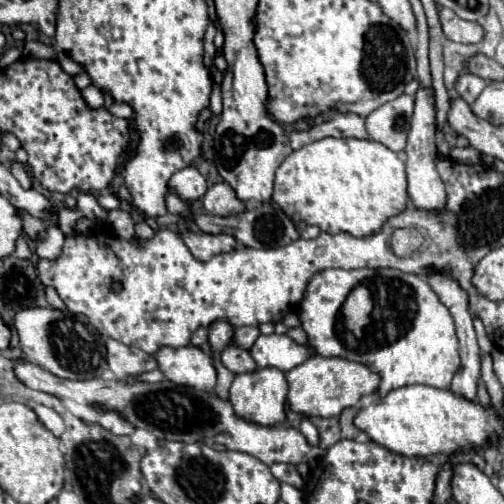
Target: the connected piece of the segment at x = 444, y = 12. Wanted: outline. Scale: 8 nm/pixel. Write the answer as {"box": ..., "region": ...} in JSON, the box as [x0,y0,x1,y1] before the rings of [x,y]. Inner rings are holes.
{"box":[438,8,484,44],"region":[[[440,8],[438,16],[440,16],[440,26],[442,26],[444,36],[454,42],[470,44],[470,42],[480,42],[484,38],[484,30],[478,22],[462,20],[448,8]]]}

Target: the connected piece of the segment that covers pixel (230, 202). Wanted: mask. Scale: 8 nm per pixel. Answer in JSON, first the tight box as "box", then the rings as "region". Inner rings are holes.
{"box":[202,182,244,216],"region":[[[218,182],[208,188],[206,196],[202,198],[202,206],[212,216],[234,216],[244,212],[244,202],[240,202],[234,190],[226,182]]]}

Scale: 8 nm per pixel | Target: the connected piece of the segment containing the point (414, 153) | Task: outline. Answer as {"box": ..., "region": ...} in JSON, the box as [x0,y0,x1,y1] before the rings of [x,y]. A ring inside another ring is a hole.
{"box":[406,88,446,212],"region":[[[420,88],[416,92],[416,108],[414,108],[414,118],[412,118],[412,128],[408,134],[408,144],[406,144],[406,174],[408,174],[408,194],[412,200],[412,206],[416,210],[426,210],[426,212],[436,212],[446,206],[446,192],[444,192],[444,182],[440,180],[440,174],[436,172],[436,144],[434,144],[434,98],[432,90]]]}

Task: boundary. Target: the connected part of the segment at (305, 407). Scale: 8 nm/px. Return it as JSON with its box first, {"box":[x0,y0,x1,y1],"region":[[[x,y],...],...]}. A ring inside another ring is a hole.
{"box":[286,356,380,418],"region":[[[310,356],[304,364],[292,368],[286,372],[288,380],[288,406],[290,410],[304,414],[304,416],[320,416],[320,418],[332,418],[338,416],[344,408],[356,406],[356,402],[362,396],[374,394],[380,382],[380,376],[372,372],[368,366],[350,362],[344,358],[324,358],[324,356]]]}

